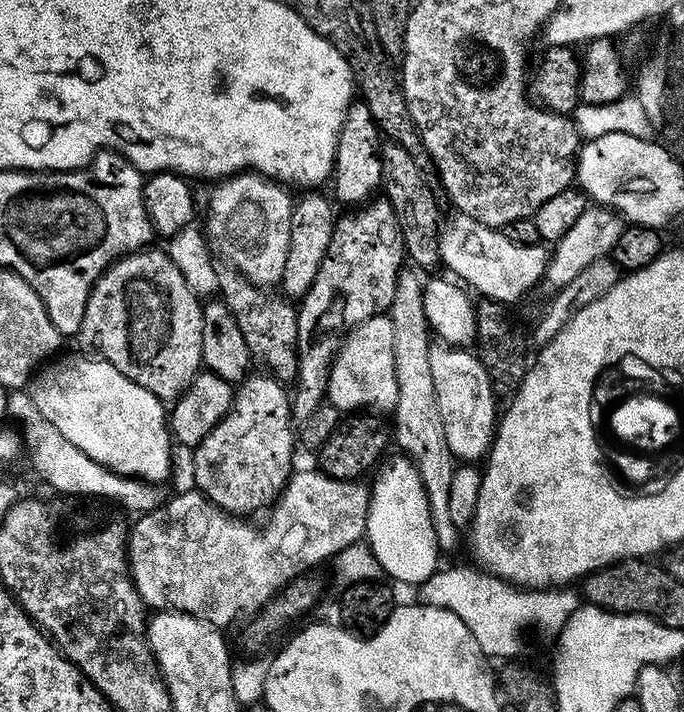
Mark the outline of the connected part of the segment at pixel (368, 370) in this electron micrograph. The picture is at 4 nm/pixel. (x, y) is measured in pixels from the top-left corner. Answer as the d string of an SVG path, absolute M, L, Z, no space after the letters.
M387 315L375 316L359 324L344 337L332 369L328 372L327 403L341 408L344 414L371 410L391 413L398 402L398 379L395 374L394 326Z

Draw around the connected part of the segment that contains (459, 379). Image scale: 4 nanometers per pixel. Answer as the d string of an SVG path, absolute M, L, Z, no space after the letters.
M437 345L429 347L430 369L446 433L446 444L459 461L483 459L491 448L498 423L498 402L489 372L475 353L470 354L467 349L456 346Z

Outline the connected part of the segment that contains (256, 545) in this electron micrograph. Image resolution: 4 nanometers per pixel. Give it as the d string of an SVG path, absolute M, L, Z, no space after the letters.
M300 470L293 471L285 485L284 491L277 497L274 504L272 504L270 511L267 513L268 525L265 528L255 528L247 519L237 515L231 515L223 511L218 506L205 497L200 491L190 488L188 492L180 494L175 493L171 495L169 501L154 509L153 511L139 515L136 525L131 525L128 536L128 566L132 580L135 582L135 588L139 592L139 596L143 598L147 607L157 611L178 611L188 613L202 621L219 626L221 628L228 628L228 625L234 623L236 620L243 621L251 618L260 611L261 606L275 596L281 588L284 588L294 579L295 576L305 575L309 570L316 570L323 560L331 561L339 552L346 550L352 544L361 543L366 536L366 518L369 505L370 488L367 483L360 480L339 480L338 478L330 478L325 472L313 470L313 472L300 472Z

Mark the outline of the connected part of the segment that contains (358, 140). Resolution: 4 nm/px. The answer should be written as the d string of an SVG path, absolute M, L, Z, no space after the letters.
M353 102L344 110L344 121L342 122L342 130L338 134L338 142L336 143L336 166L334 175L331 177L330 184L336 187L335 199L342 203L348 204L344 206L360 206L365 202L373 199L372 192L381 187L384 175L382 174L382 158L380 157L380 146L382 143L382 133L380 127L376 124L374 114L370 110L370 106L363 102Z

